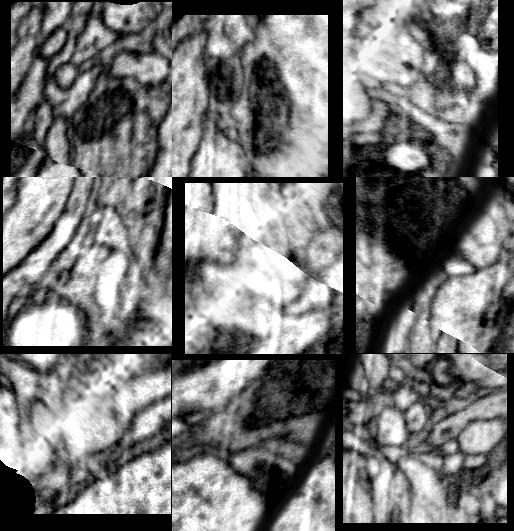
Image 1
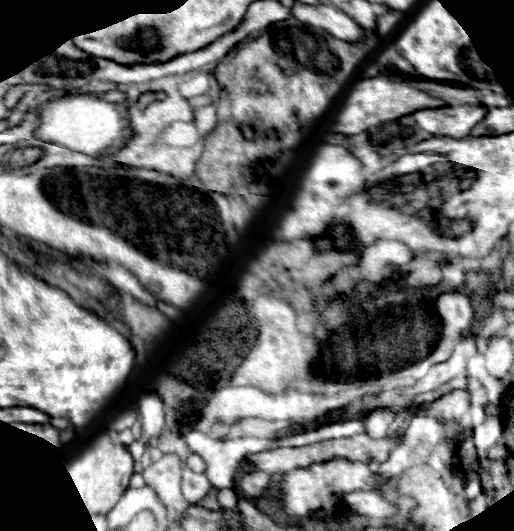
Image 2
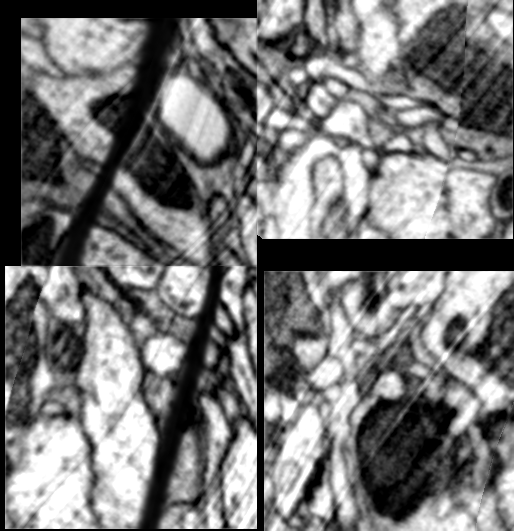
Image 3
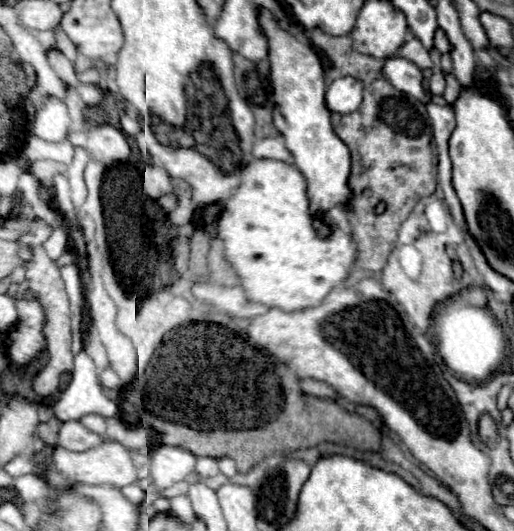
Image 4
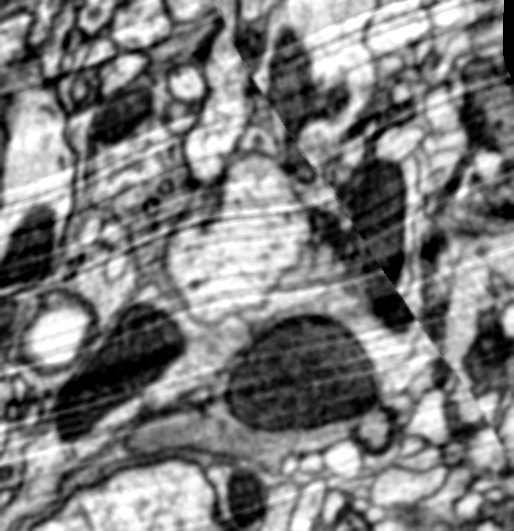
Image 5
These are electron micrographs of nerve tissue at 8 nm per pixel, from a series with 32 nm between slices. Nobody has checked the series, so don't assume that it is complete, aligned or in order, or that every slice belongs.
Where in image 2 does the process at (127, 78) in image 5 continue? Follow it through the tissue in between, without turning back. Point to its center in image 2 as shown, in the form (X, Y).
(339, 26)

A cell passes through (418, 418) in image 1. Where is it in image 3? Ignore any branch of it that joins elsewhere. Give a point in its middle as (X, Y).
(318, 100)

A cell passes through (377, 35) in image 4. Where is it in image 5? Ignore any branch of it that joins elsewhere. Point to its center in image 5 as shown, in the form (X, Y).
(143, 24)

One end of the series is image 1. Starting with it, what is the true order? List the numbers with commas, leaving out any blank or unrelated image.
1, 3, 2, 4, 5

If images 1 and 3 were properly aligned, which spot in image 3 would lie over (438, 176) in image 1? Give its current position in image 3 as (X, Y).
(367, 399)

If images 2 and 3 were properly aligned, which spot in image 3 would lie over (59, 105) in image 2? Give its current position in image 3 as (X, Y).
(220, 124)

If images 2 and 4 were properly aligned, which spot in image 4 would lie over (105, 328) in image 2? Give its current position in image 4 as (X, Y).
(357, 461)

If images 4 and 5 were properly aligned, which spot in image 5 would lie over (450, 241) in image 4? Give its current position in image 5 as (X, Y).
(75, 256)

